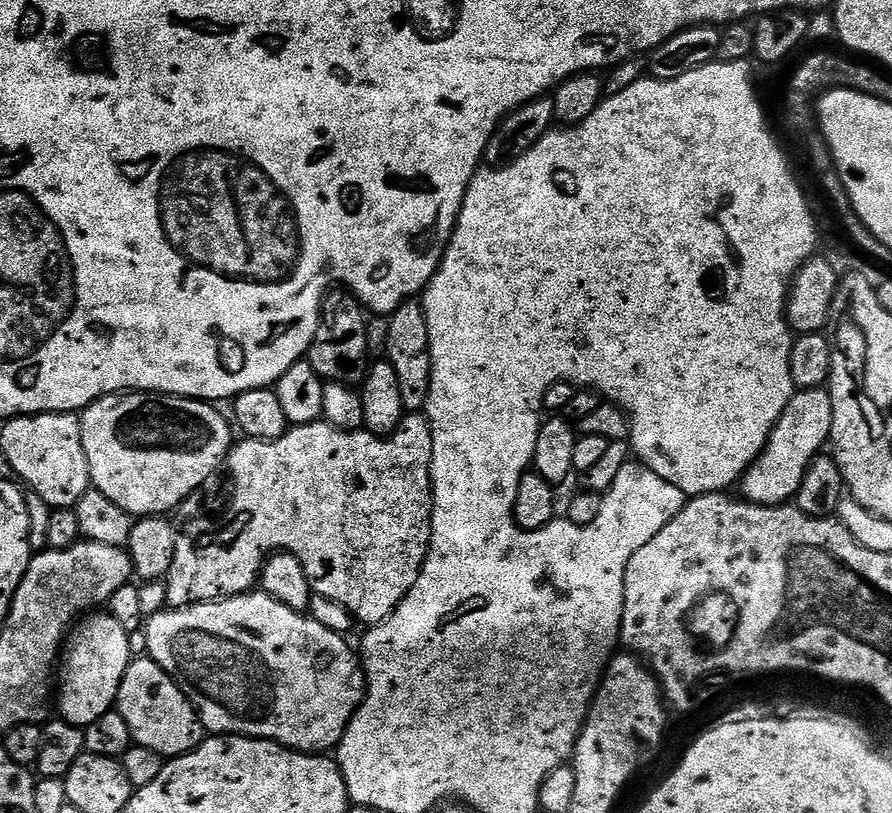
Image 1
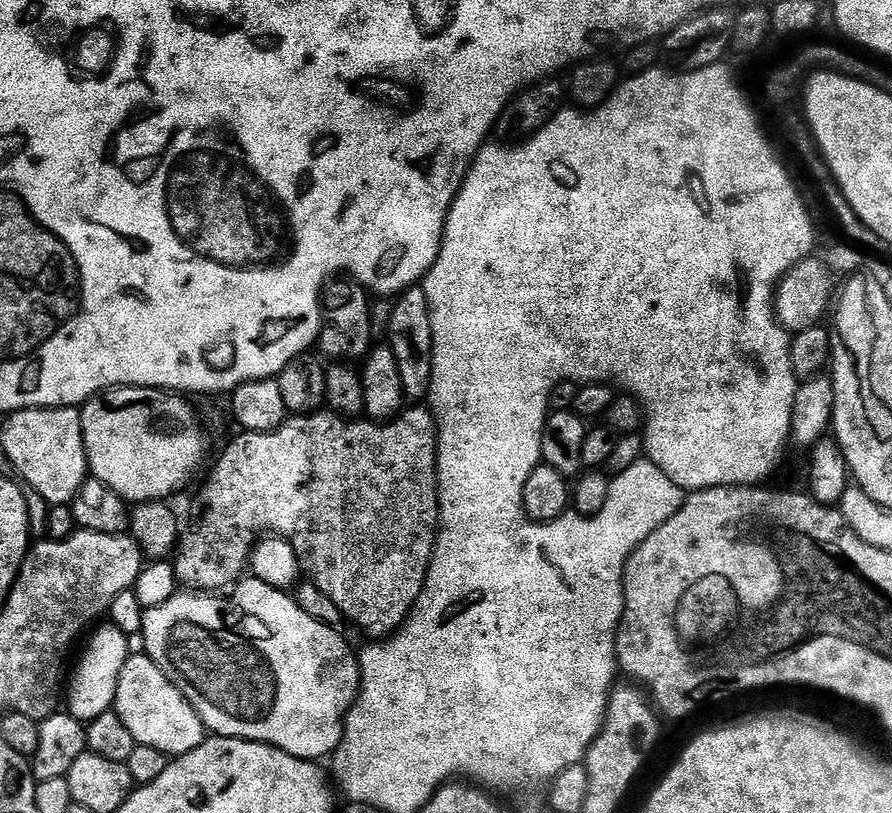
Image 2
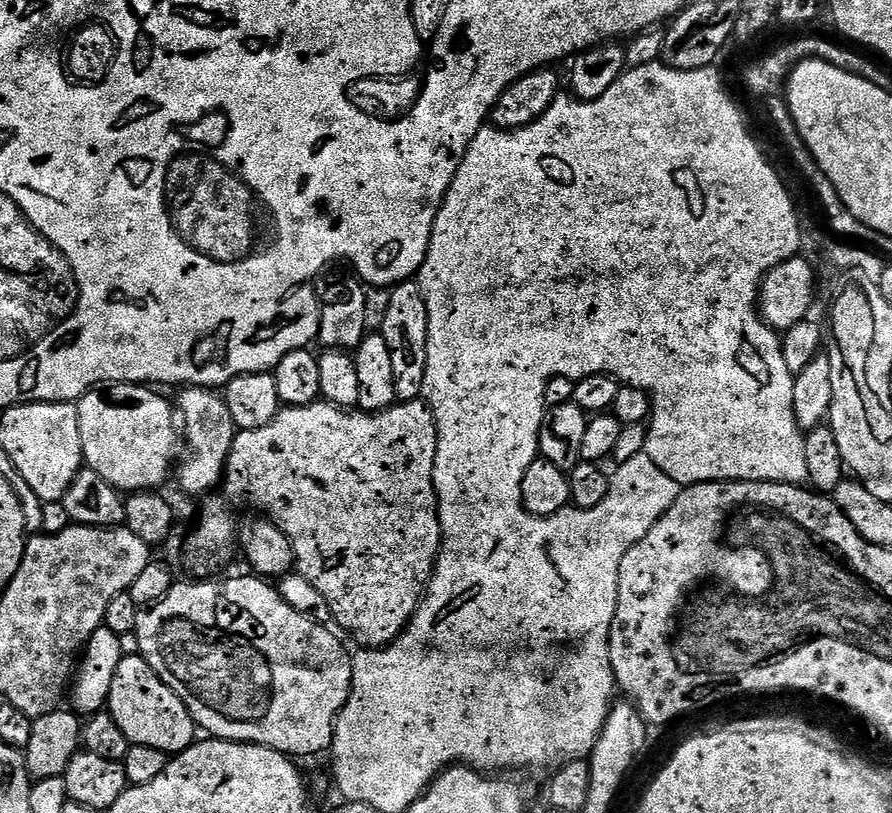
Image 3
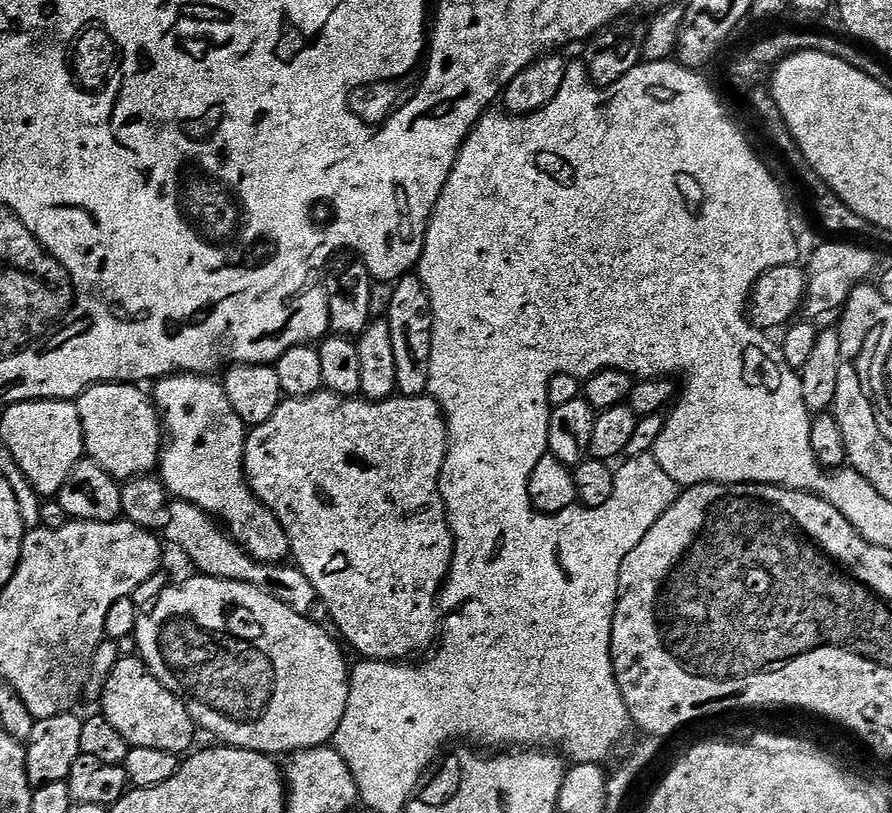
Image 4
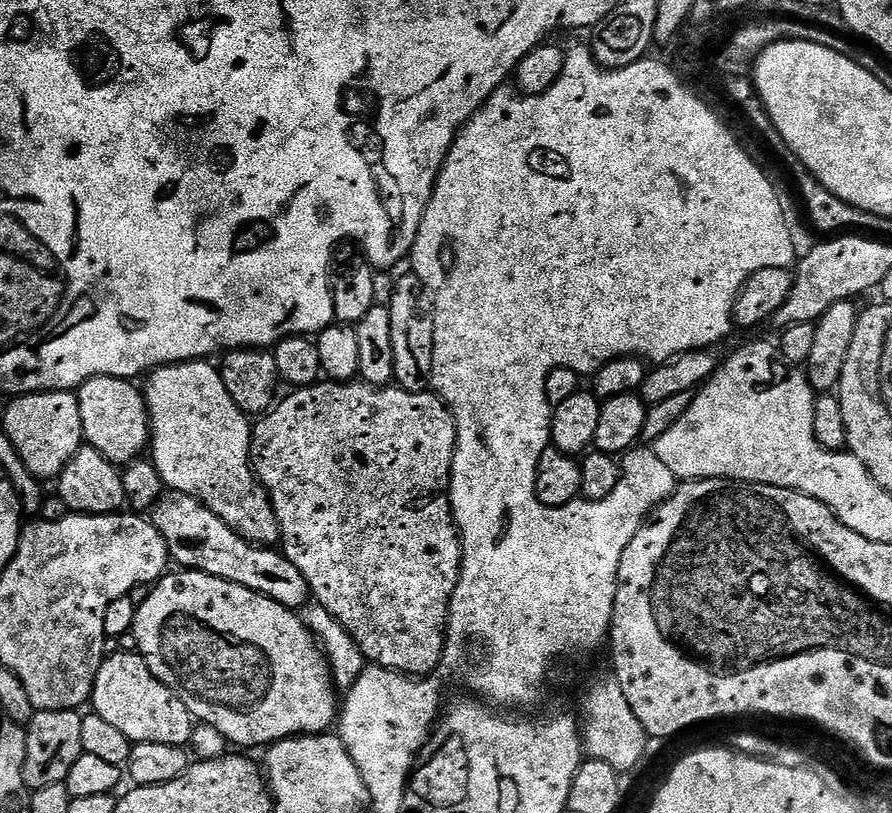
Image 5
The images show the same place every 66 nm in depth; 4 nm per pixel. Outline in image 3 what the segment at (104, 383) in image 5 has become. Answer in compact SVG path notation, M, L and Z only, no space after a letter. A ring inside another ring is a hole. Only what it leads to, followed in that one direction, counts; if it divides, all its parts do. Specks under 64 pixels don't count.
M113 384L111 386L93 388L92 391L86 393L85 396L80 397L76 404L76 409L78 410L78 434L82 434L82 454L84 455L85 465L93 468L98 474L102 474L102 478L106 478L106 482L110 482L110 486L114 486L122 494L163 489L162 486L167 482L168 475L170 475L171 472L173 475L174 465L181 459L182 448L180 452L180 440L182 444L182 428L178 423L177 409L174 407L173 401L171 404L166 397L159 396L156 392L159 391L153 390L151 387L143 384Z

